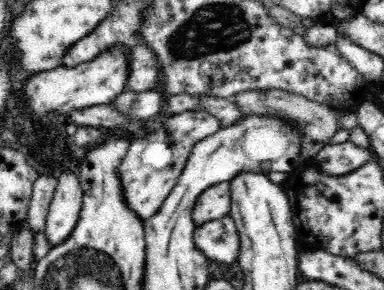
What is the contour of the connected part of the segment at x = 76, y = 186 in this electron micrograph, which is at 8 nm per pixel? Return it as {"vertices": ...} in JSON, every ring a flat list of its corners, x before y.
{"vertices":[[68,169,57,177,56,189,45,221,45,231,51,245,62,243,72,234,82,209,83,195,83,187,75,173]]}

